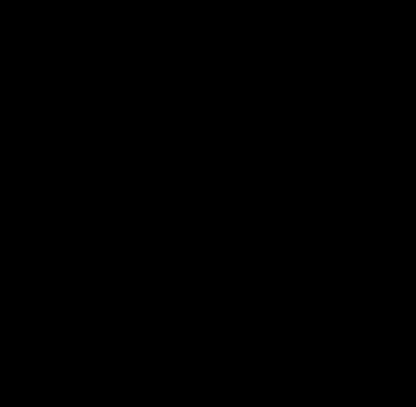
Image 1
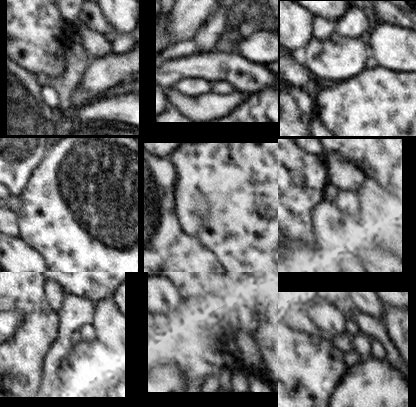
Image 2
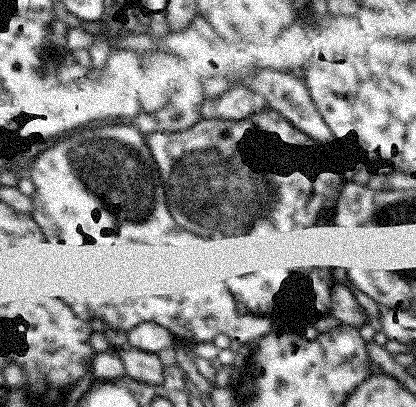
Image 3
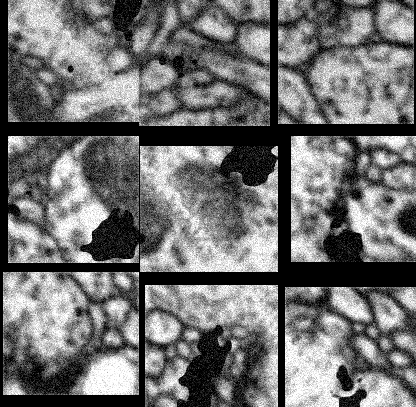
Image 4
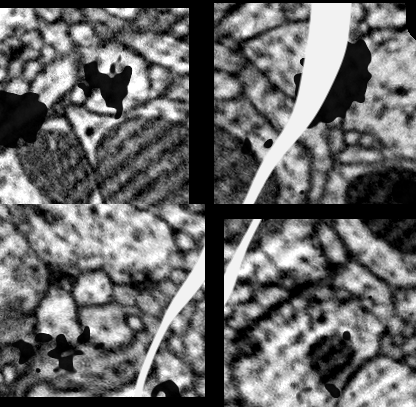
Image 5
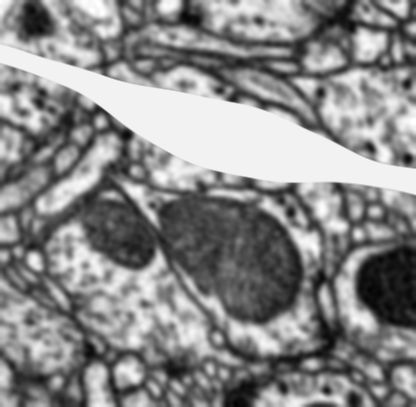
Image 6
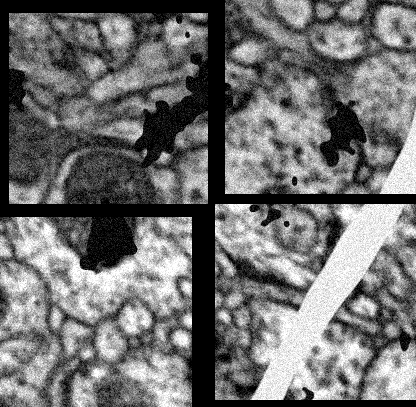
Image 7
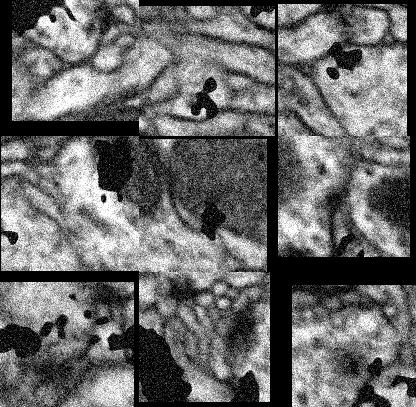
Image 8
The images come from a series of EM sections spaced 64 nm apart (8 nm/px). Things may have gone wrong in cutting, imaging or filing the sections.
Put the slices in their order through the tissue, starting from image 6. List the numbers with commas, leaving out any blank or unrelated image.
6, 5, 8, 3, 4, 2, 7

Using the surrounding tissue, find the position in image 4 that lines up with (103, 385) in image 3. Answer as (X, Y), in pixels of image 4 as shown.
(102, 360)

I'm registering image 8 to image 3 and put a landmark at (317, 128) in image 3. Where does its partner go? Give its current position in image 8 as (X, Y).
(326, 123)

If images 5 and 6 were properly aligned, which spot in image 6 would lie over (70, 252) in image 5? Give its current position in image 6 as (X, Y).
(111, 331)

